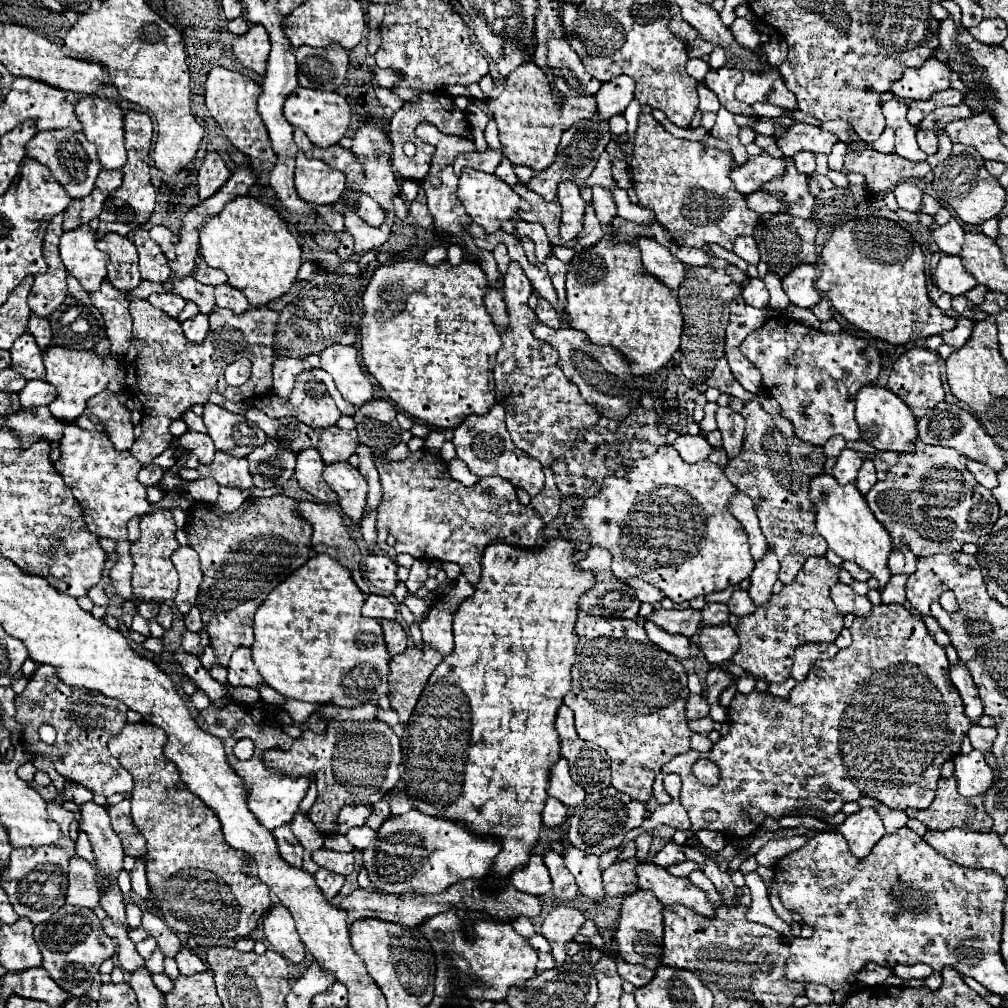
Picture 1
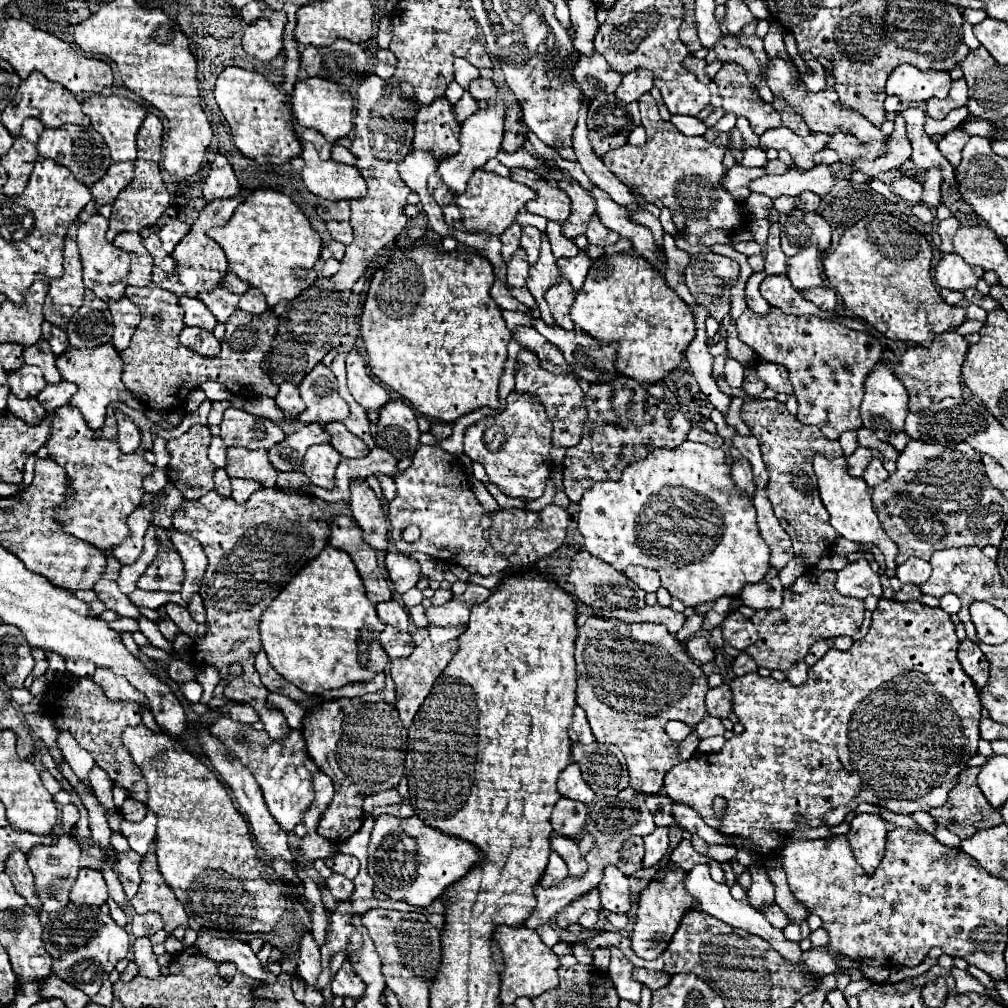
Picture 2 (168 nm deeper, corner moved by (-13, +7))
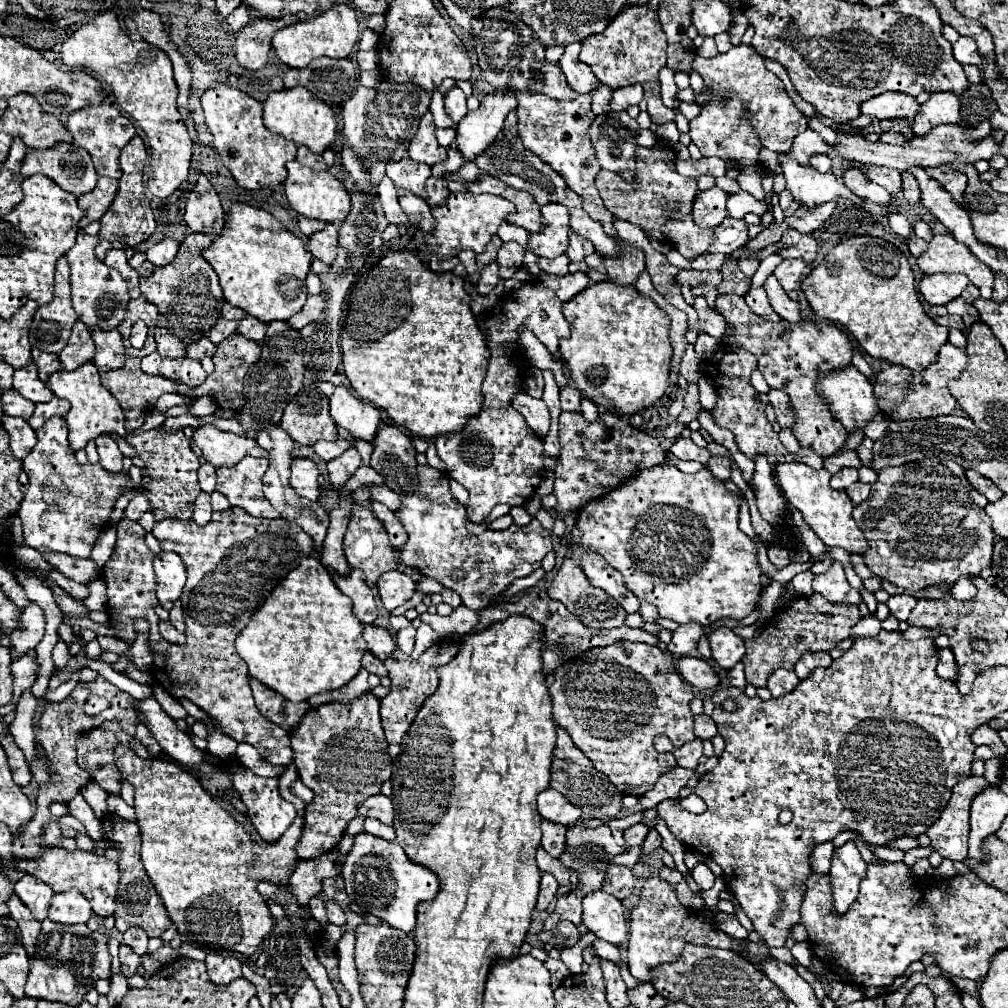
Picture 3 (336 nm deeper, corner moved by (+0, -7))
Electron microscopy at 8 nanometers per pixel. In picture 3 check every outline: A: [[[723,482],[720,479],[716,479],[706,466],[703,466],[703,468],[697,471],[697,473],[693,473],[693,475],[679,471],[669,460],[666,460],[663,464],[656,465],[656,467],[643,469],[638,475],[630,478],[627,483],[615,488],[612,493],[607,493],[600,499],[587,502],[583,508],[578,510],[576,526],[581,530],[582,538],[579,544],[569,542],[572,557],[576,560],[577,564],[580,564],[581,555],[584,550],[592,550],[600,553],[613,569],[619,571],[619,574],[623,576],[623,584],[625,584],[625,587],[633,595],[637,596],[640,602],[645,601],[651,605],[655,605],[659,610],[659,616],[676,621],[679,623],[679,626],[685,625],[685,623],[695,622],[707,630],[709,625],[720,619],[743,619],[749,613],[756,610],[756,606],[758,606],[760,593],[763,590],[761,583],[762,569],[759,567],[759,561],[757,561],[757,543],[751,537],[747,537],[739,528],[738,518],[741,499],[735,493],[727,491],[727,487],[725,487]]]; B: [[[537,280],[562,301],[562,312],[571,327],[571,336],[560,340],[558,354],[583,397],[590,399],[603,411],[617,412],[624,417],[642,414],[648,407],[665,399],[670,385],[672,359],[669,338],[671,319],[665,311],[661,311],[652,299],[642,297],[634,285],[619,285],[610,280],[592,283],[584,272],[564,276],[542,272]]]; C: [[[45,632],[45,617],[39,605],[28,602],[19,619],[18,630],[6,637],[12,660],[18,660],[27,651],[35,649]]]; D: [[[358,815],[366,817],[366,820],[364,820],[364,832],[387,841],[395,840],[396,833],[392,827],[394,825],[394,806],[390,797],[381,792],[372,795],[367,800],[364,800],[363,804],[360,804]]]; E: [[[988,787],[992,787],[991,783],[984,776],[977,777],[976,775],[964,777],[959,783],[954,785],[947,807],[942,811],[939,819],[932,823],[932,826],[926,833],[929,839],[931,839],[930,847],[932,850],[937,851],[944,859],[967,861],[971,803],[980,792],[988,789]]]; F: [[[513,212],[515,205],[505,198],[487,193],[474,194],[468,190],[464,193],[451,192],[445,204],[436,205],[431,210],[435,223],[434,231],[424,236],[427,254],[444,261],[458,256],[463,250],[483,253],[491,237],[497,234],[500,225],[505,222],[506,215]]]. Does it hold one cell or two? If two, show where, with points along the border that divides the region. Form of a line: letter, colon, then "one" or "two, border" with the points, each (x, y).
A: one
B: two, border (592, 283), (577, 294), (562, 303)
C: one
D: two, border (366, 818), (376, 818), (380, 822), (391, 826)
E: one
F: one

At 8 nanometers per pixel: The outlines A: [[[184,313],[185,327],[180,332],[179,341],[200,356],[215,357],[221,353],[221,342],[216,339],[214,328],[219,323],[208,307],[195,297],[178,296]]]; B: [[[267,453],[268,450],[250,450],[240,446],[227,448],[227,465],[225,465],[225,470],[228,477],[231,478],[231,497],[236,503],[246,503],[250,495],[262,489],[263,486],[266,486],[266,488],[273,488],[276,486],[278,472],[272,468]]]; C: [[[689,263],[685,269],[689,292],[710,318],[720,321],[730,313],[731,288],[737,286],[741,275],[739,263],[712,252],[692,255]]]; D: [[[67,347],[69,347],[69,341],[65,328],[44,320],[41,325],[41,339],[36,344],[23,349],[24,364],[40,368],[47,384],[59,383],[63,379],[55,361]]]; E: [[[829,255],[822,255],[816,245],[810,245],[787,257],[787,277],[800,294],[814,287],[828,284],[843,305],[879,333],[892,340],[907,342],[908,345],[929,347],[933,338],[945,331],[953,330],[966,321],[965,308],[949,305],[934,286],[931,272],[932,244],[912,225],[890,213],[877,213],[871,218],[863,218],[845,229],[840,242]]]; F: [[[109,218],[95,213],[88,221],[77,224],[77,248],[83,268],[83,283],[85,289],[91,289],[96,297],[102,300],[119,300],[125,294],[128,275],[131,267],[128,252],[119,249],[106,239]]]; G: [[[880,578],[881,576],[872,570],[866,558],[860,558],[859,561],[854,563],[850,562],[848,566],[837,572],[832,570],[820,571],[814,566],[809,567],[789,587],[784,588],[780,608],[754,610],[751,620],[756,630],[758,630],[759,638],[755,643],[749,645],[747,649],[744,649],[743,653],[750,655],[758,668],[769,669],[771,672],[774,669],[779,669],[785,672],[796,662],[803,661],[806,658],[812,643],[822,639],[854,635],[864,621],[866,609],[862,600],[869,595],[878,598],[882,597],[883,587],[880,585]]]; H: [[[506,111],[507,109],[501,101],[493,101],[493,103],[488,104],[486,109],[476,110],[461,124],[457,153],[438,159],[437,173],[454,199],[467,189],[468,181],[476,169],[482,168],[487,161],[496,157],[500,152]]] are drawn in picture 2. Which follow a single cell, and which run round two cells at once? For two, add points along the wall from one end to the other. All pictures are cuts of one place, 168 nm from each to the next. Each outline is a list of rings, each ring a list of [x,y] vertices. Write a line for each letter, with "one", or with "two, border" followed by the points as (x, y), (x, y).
A: two, border (185, 326), (201, 327), (212, 332)
B: two, border (231, 478), (253, 479), (263, 485)
C: one
D: two, border (41, 338), (48, 343), (48, 346), (57, 355)
E: two, border (822, 255), (821, 271), (827, 283)
F: one
G: two, border (837, 572), (834, 587), (842, 594), (861, 600)
H: one

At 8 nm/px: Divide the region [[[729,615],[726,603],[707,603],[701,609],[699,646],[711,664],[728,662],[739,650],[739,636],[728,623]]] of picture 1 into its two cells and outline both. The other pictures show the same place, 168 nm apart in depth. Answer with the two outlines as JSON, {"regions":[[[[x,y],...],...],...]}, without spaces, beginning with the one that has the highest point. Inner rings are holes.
{"regions":[[[[707,603],[701,609],[700,627],[718,626],[718,624],[728,623],[730,612],[727,604],[709,604]]],[[[729,623],[700,627],[700,634],[700,650],[711,664],[728,662],[739,650],[739,636]]]]}

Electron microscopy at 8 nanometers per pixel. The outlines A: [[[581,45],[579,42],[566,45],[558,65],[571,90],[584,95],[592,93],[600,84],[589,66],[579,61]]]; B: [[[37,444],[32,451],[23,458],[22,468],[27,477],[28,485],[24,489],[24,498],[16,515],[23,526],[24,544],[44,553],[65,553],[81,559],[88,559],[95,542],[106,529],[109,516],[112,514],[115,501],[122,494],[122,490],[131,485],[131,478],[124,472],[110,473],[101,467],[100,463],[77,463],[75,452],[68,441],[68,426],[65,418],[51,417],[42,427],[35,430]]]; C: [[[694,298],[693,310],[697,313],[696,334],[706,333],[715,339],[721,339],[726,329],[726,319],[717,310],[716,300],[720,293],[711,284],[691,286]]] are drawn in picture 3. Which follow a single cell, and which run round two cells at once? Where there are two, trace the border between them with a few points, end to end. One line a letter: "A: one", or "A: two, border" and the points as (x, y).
A: one
B: one
C: two, border (695, 297), (702, 296), (716, 310)

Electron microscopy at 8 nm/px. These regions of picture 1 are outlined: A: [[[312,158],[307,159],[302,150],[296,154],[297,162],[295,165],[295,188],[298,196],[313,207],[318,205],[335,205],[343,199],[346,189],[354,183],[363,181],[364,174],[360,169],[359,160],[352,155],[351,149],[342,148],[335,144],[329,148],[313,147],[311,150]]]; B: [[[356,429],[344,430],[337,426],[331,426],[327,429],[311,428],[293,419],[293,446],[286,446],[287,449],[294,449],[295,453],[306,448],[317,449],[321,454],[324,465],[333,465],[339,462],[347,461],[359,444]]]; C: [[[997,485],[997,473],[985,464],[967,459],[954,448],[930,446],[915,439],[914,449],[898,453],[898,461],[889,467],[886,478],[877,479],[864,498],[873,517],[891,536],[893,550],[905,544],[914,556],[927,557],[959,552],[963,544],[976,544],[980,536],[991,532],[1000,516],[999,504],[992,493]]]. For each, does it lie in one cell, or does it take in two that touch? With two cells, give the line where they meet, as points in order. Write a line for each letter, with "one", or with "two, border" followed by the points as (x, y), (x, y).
A: two, border (312, 158), (320, 159), (338, 169), (345, 177), (346, 184), (349, 187)
B: one
C: two, border (968, 459), (965, 462), (966, 469), (977, 482), (991, 490)

